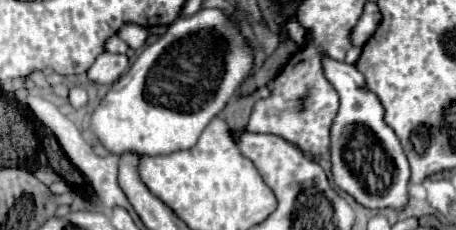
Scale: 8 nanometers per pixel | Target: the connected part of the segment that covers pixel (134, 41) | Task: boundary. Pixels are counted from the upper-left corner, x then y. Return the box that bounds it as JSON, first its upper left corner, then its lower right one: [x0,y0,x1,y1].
[117,24,149,50]

